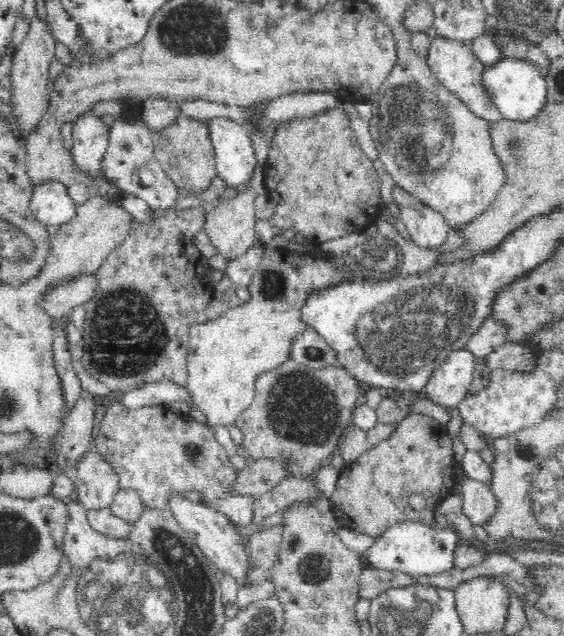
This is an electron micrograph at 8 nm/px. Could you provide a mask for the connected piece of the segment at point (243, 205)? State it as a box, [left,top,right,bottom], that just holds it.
[203,143,269,259]

